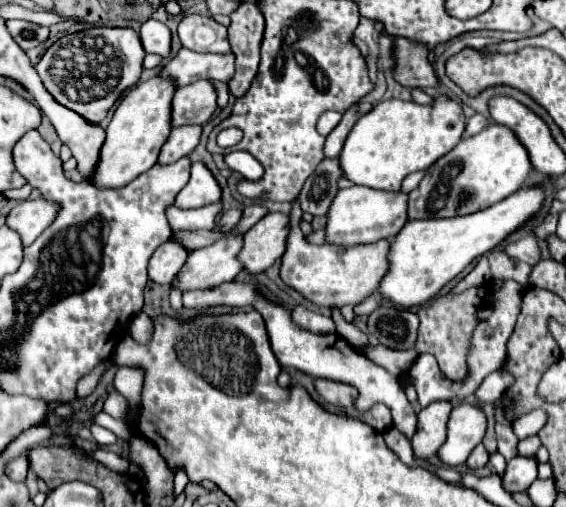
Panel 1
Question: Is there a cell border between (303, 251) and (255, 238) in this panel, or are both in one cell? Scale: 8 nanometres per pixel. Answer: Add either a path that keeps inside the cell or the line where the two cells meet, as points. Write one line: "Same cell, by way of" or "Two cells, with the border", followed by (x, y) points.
Two cells, with the border (281, 260), (285, 253), (285, 246), (287, 245), (287, 238), (289, 235), (289, 213)

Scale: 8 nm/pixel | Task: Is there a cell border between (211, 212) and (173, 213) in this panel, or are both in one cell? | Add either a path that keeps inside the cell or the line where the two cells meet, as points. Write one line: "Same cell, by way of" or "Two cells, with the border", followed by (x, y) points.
Same cell, by way of (192, 218)

